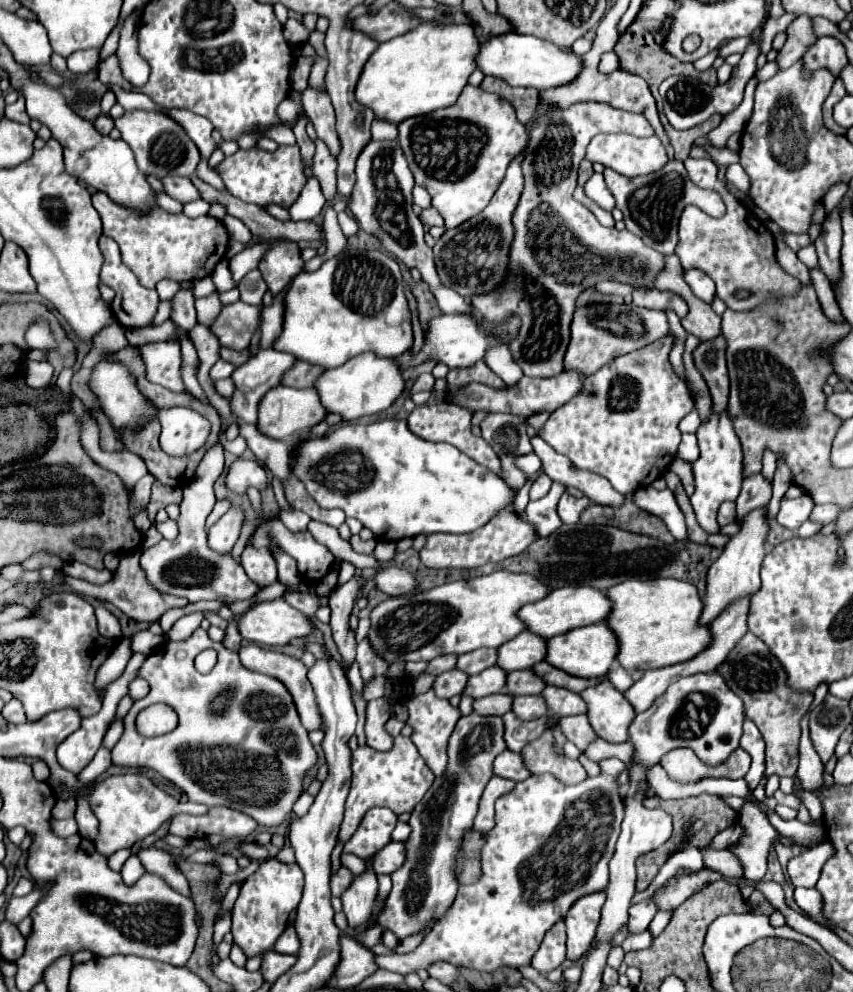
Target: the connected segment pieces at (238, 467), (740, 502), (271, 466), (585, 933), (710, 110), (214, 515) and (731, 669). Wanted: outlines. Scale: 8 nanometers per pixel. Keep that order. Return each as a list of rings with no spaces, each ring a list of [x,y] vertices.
[[[235,460],[225,476],[225,486],[237,496],[247,494],[251,486],[255,486],[259,492],[265,492],[269,486],[267,470],[255,460]]]
[[[749,476],[743,480],[743,490],[737,498],[737,520],[747,516],[755,508],[765,508],[771,500],[771,484],[761,476]]]
[[[239,424],[239,434],[247,440],[247,446],[253,450],[255,458],[281,482],[285,488],[285,482],[291,476],[291,458],[289,458],[289,446],[285,442],[271,440],[263,436],[257,430],[257,424]]]
[[[603,892],[579,898],[565,916],[567,924],[567,960],[577,962],[585,956],[599,924],[599,912],[605,902]]]
[[[751,44],[743,52],[741,62],[733,68],[733,74],[731,74],[731,78],[725,84],[709,86],[709,84],[705,84],[701,80],[687,78],[687,76],[669,76],[667,80],[663,80],[661,86],[659,86],[659,94],[663,98],[663,110],[665,110],[665,116],[667,116],[669,124],[673,128],[677,128],[677,130],[687,130],[687,128],[693,128],[693,126],[705,122],[713,114],[727,116],[729,112],[733,112],[741,104],[741,100],[743,100],[745,84],[755,74],[755,60],[757,60],[757,56],[759,56],[759,48],[757,48],[757,44]]]
[[[223,500],[223,502],[217,502],[215,508],[213,508],[213,512],[207,516],[207,528],[213,526],[213,524],[215,524],[227,510],[229,510],[229,502],[225,502],[225,500]]]
[[[751,632],[743,636],[743,640],[733,648],[731,656],[727,656],[727,664],[723,664],[723,668],[717,668],[717,672],[723,674],[727,686],[743,700],[745,716],[755,722],[765,740],[765,776],[795,776],[799,764],[799,720],[807,712],[813,694],[795,696],[795,692],[787,692],[783,668],[779,668],[775,656],[767,652],[763,640]]]

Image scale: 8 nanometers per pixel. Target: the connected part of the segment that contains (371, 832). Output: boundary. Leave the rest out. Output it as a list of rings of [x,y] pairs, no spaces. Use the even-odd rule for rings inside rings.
[[[371,808],[363,816],[359,828],[345,844],[343,852],[351,852],[363,860],[371,860],[381,848],[391,842],[391,832],[395,830],[397,814],[389,808]]]

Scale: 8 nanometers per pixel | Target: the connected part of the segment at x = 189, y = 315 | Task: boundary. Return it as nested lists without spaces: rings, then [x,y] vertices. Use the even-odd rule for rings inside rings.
[[[193,288],[179,290],[171,298],[171,316],[177,326],[181,326],[185,332],[189,332],[197,324],[197,310],[195,310],[195,296]]]

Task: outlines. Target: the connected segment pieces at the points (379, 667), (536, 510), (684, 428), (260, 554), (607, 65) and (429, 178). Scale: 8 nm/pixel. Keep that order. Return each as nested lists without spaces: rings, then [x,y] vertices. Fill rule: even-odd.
[[[361,640],[357,646],[357,664],[361,670],[361,678],[367,684],[369,680],[377,678],[377,676],[387,676],[387,662],[379,660],[379,656],[375,656],[375,652],[371,652],[367,640]]]
[[[553,482],[551,490],[547,496],[543,496],[541,500],[535,500],[535,502],[529,502],[527,508],[525,508],[525,516],[531,524],[535,524],[537,528],[537,534],[543,538],[543,536],[549,536],[551,532],[555,532],[559,526],[561,526],[561,520],[557,516],[557,502],[563,494],[563,484],[559,482]]]
[[[693,410],[691,414],[687,414],[681,424],[679,424],[679,430],[681,432],[697,432],[697,428],[701,426],[701,420],[699,420],[699,414]]]
[[[247,542],[243,554],[241,554],[241,564],[245,574],[259,586],[269,586],[277,582],[277,568],[271,552],[267,548],[255,548],[253,544]]]
[[[611,50],[607,54],[603,54],[601,58],[601,64],[599,64],[599,70],[601,72],[613,72],[613,70],[619,70],[619,56]]]
[[[471,84],[463,88],[453,106],[435,110],[427,116],[413,116],[411,120],[403,120],[403,124],[397,124],[397,128],[399,128],[399,144],[405,152],[415,182],[431,194],[433,208],[437,208],[439,214],[443,216],[445,228],[455,228],[465,220],[473,218],[475,214],[479,214],[489,204],[495,190],[503,182],[511,160],[517,158],[527,146],[527,128],[517,120],[513,106],[507,100],[483,92],[481,88]]]

